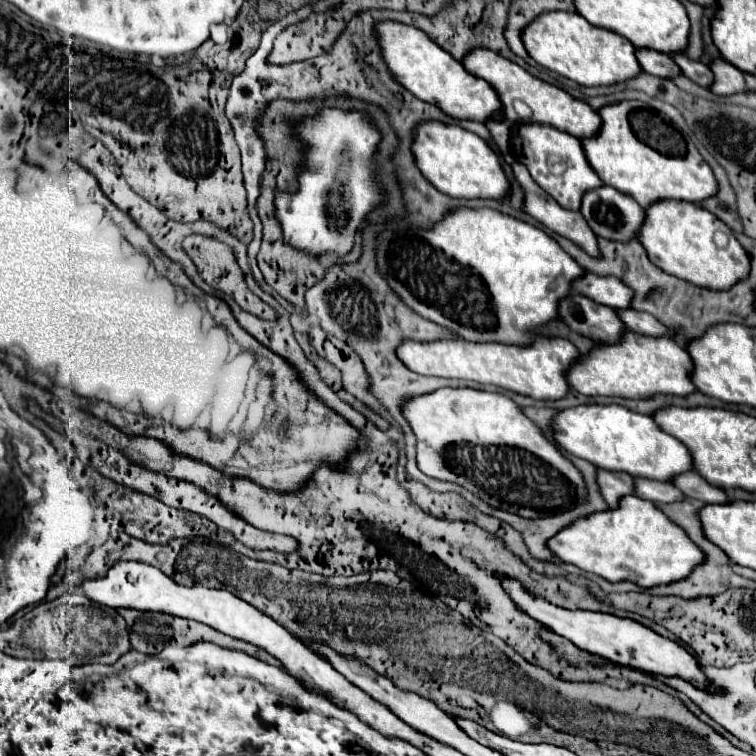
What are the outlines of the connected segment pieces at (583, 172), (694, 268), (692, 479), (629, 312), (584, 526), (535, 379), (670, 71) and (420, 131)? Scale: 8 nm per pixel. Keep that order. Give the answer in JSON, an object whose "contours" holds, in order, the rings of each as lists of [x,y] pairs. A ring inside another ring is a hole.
{"contours":[[[[520,123],[512,127],[512,155],[524,163],[532,175],[532,179],[550,195],[554,197],[564,209],[580,209],[584,193],[602,187],[602,179],[590,167],[580,139],[564,133],[552,125],[542,123]]],[[[668,199],[652,205],[646,211],[646,221],[638,239],[646,247],[654,265],[698,287],[724,291],[746,279],[750,273],[750,257],[734,237],[732,229],[714,213],[696,203]]],[[[682,473],[680,477],[676,477],[676,481],[672,481],[686,497],[692,499],[700,499],[704,503],[728,503],[728,495],[726,491],[722,491],[720,487],[710,485],[704,477],[700,477],[698,473]]],[[[622,309],[622,311],[616,311],[616,313],[626,323],[626,327],[634,333],[642,333],[642,335],[648,335],[648,337],[664,337],[664,335],[672,333],[666,325],[662,325],[650,313],[636,311],[636,309]]],[[[624,497],[620,509],[592,513],[592,517],[574,521],[552,537],[548,547],[562,561],[572,563],[582,571],[596,573],[612,583],[632,581],[642,589],[682,581],[706,559],[704,551],[684,529],[680,529],[680,525],[670,521],[652,501],[640,497]]],[[[536,339],[528,347],[502,345],[502,343],[466,343],[466,341],[434,341],[418,343],[404,341],[400,345],[400,359],[408,369],[420,375],[468,379],[484,385],[496,385],[506,391],[528,395],[536,401],[558,401],[568,393],[566,373],[580,359],[580,351],[566,339]]],[[[638,49],[638,57],[640,57],[640,65],[644,65],[646,73],[652,73],[656,77],[666,77],[666,79],[680,75],[680,67],[674,63],[674,59],[670,55],[650,51],[650,49]]],[[[440,121],[420,123],[416,129],[416,139],[412,145],[416,163],[422,175],[442,193],[456,199],[496,199],[502,201],[510,195],[512,183],[506,177],[498,155],[492,147],[458,125],[444,125]]]]}

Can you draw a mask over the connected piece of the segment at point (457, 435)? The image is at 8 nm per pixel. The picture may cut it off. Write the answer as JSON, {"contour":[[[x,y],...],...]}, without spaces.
{"contour":[[[438,389],[426,397],[416,397],[404,405],[404,417],[410,421],[416,435],[418,469],[434,479],[444,479],[462,485],[492,507],[536,519],[570,511],[586,503],[586,483],[574,463],[548,441],[542,431],[522,413],[510,397],[476,389]]]}

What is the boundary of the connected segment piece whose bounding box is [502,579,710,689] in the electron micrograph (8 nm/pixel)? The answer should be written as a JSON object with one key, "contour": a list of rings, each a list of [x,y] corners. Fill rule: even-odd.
{"contour":[[[504,579],[504,589],[510,593],[512,601],[518,603],[520,609],[524,609],[530,617],[538,619],[542,625],[550,627],[556,635],[572,641],[580,649],[586,649],[588,653],[594,653],[598,657],[610,659],[616,665],[624,665],[642,673],[650,675],[664,675],[664,677],[680,677],[684,681],[690,681],[696,689],[710,689],[710,681],[700,669],[700,663],[676,641],[666,639],[658,633],[654,633],[650,627],[644,627],[632,619],[620,619],[608,613],[592,613],[592,611],[568,611],[562,607],[554,607],[548,601],[540,601],[528,591],[524,591],[518,583],[512,583],[510,579]]]}

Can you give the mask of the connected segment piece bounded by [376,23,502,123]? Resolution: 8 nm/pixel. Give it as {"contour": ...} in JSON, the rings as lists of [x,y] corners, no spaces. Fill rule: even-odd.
{"contour":[[[378,23],[376,31],[390,73],[414,97],[440,107],[446,115],[454,119],[484,123],[492,119],[492,115],[502,113],[502,103],[492,85],[480,77],[470,75],[460,61],[456,61],[448,51],[438,47],[424,31],[402,23]]]}

